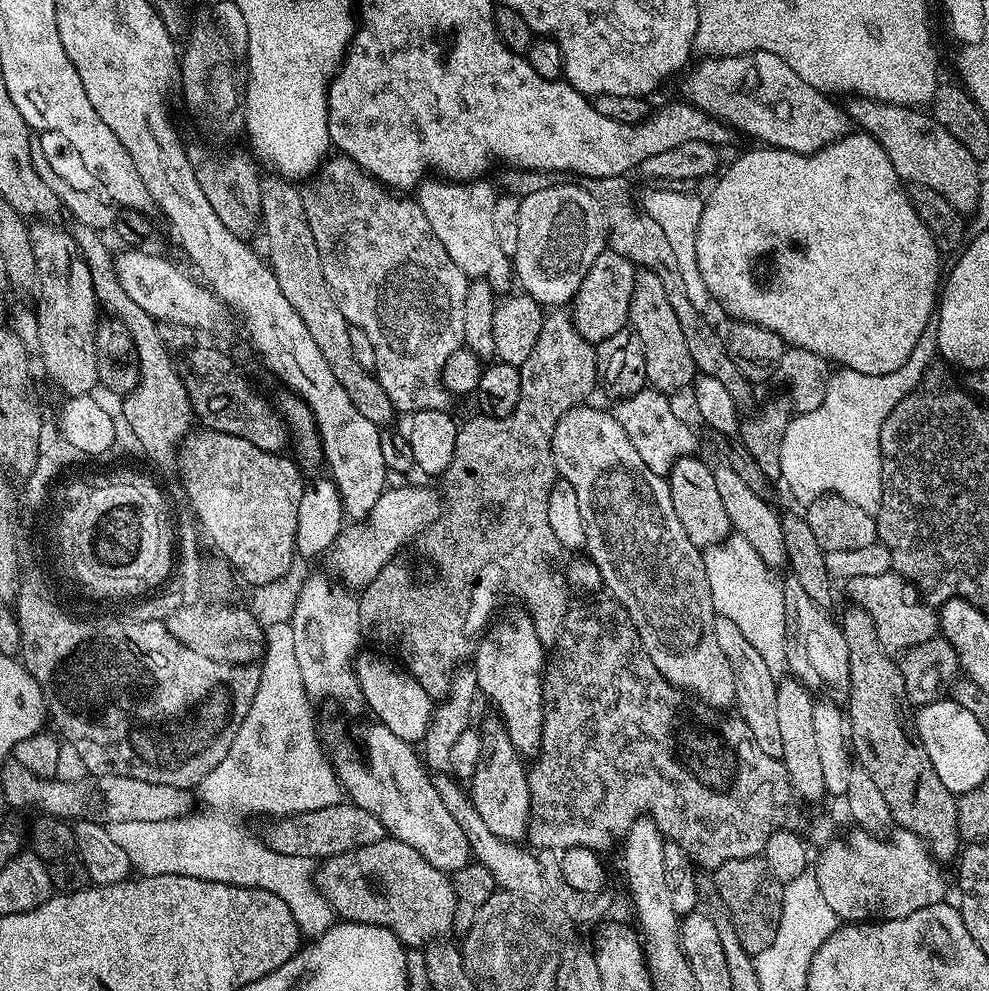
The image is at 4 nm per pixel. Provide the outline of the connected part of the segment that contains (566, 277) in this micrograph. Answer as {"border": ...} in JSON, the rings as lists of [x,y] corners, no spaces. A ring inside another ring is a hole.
{"border":[[[549,183],[546,190],[521,199],[514,276],[524,287],[521,289],[542,306],[567,305],[580,288],[586,270],[605,248],[606,237],[596,203],[579,183]]]}

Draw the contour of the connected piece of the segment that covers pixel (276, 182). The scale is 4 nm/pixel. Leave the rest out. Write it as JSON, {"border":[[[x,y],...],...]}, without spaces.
{"border":[[[266,174],[261,177],[259,189],[262,193],[262,232],[266,234],[270,256],[268,264],[278,279],[278,286],[281,287],[286,302],[297,311],[306,330],[310,330],[310,338],[314,338],[318,350],[322,350],[326,366],[330,366],[342,390],[350,394],[350,402],[354,402],[354,406],[358,406],[358,411],[370,418],[370,422],[381,426],[391,425],[388,423],[394,417],[394,409],[386,390],[382,390],[369,369],[358,366],[358,360],[350,350],[350,325],[342,310],[338,309],[337,300],[333,298],[332,291],[326,284],[317,243],[314,242],[302,204],[300,188],[284,177]]]}

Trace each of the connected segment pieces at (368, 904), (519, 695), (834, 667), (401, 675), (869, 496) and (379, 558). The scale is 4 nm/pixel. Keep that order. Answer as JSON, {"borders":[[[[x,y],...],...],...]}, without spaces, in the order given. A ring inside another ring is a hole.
{"borders":[[[[385,838],[373,845],[362,846],[331,856],[315,869],[318,890],[330,902],[333,913],[341,921],[353,920],[356,924],[378,924],[389,928],[409,949],[423,949],[431,940],[447,937],[453,931],[456,922],[456,891],[449,873],[430,866],[414,846],[395,838]]],[[[527,611],[501,615],[488,628],[474,648],[476,687],[496,703],[499,719],[510,742],[521,757],[532,758],[539,753],[540,739],[544,729],[544,669],[546,667],[546,645],[538,638],[538,630]]],[[[794,575],[783,581],[786,616],[786,654],[791,675],[802,678],[803,683],[813,689],[824,687],[826,691],[843,697],[850,682],[850,650],[846,648],[846,638],[839,623],[828,617],[825,609],[818,607],[814,598],[802,590]]],[[[359,651],[356,654],[356,677],[358,678],[358,686],[363,703],[368,703],[368,708],[373,712],[375,719],[379,723],[384,724],[390,730],[394,730],[394,734],[404,737],[409,742],[419,741],[426,734],[428,723],[431,722],[432,716],[430,707],[434,700],[428,696],[425,690],[422,690],[411,674],[405,670],[396,672],[396,668],[392,664],[388,664],[388,660],[384,656],[365,656],[365,651]]],[[[920,355],[906,358],[898,370],[885,376],[858,374],[858,370],[849,368],[833,371],[828,377],[822,406],[793,415],[782,438],[780,476],[800,506],[833,492],[862,506],[862,510],[873,514],[879,511],[882,502],[880,427],[896,407],[898,397],[906,397],[919,387],[929,371],[927,358]]],[[[392,487],[385,489],[367,518],[345,527],[327,553],[326,560],[344,575],[343,583],[349,589],[361,590],[370,586],[370,582],[378,577],[378,572],[397,555],[395,552],[411,536],[419,537],[441,519],[442,496],[437,489],[435,492],[432,488]]]]}

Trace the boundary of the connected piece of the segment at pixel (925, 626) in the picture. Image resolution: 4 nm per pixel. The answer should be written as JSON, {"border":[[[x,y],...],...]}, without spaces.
{"border":[[[894,571],[873,574],[862,578],[850,578],[846,582],[848,596],[855,607],[866,610],[874,618],[878,630],[878,642],[890,654],[903,654],[909,648],[937,639],[940,618],[937,609],[917,592],[911,582]]]}

